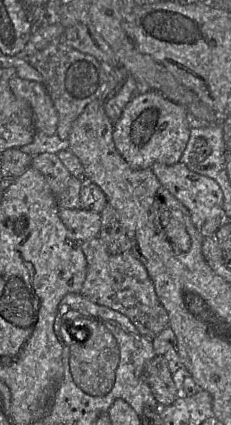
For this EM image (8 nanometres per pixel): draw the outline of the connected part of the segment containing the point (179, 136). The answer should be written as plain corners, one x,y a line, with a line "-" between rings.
157,91
138,93
115,123
113,141
131,168
151,168
154,163
174,165
180,162
189,140
192,119
188,110

